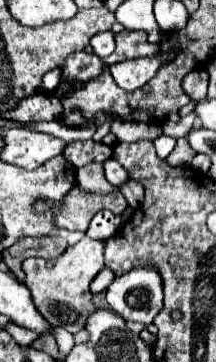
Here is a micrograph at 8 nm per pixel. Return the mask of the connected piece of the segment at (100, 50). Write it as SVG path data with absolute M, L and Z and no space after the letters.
M104 31L104 33L96 33L92 39L90 39L90 45L94 49L94 53L98 57L106 58L115 49L115 36L112 31Z

